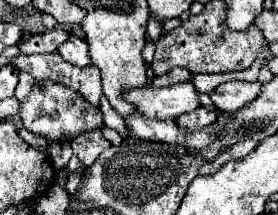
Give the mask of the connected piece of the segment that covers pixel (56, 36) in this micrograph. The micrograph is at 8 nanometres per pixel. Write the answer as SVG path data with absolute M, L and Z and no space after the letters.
M53 28L43 34L33 34L29 40L19 42L17 46L21 54L47 54L47 52L55 52L67 38L69 32L65 32L63 28Z

